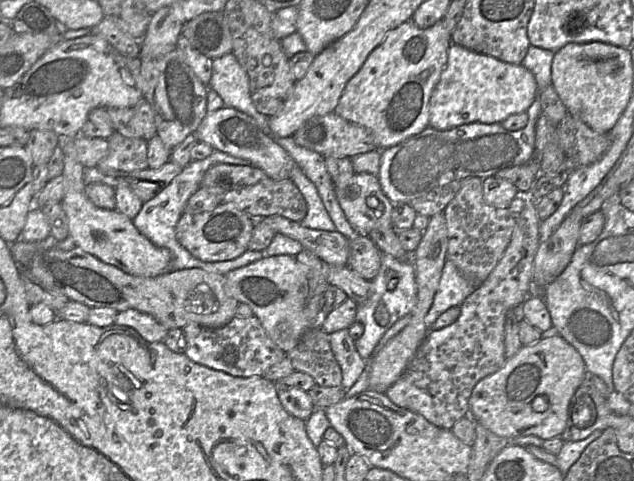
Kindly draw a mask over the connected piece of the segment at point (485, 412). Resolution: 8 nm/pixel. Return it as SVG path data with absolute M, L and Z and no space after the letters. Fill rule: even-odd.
M554 326L543 333L543 338L531 345L524 345L518 353L508 358L503 367L481 379L469 398L469 415L492 433L507 439L534 435L543 440L561 437L565 430L570 401L586 377L586 366L578 351L569 344Z

